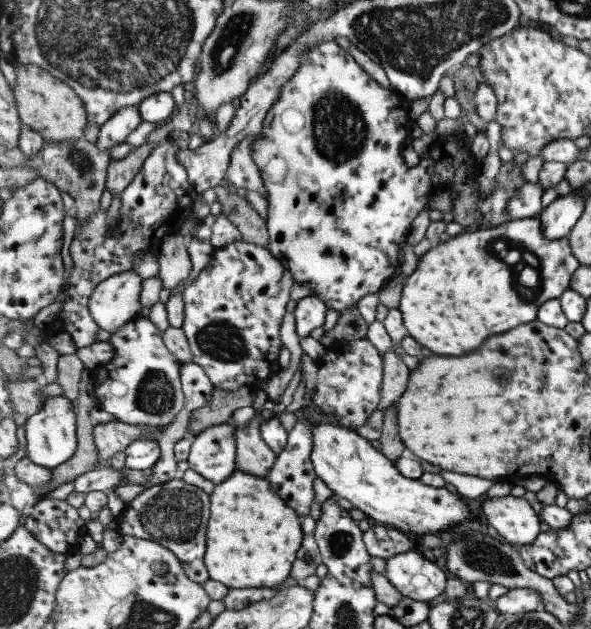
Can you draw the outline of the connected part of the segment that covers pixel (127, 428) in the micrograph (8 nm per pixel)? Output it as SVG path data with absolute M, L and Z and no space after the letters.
M119 421L99 424L97 430L93 430L93 436L102 467L110 466L110 458L116 452L125 451L134 440L144 438L145 434L151 432L153 427L130 425Z

